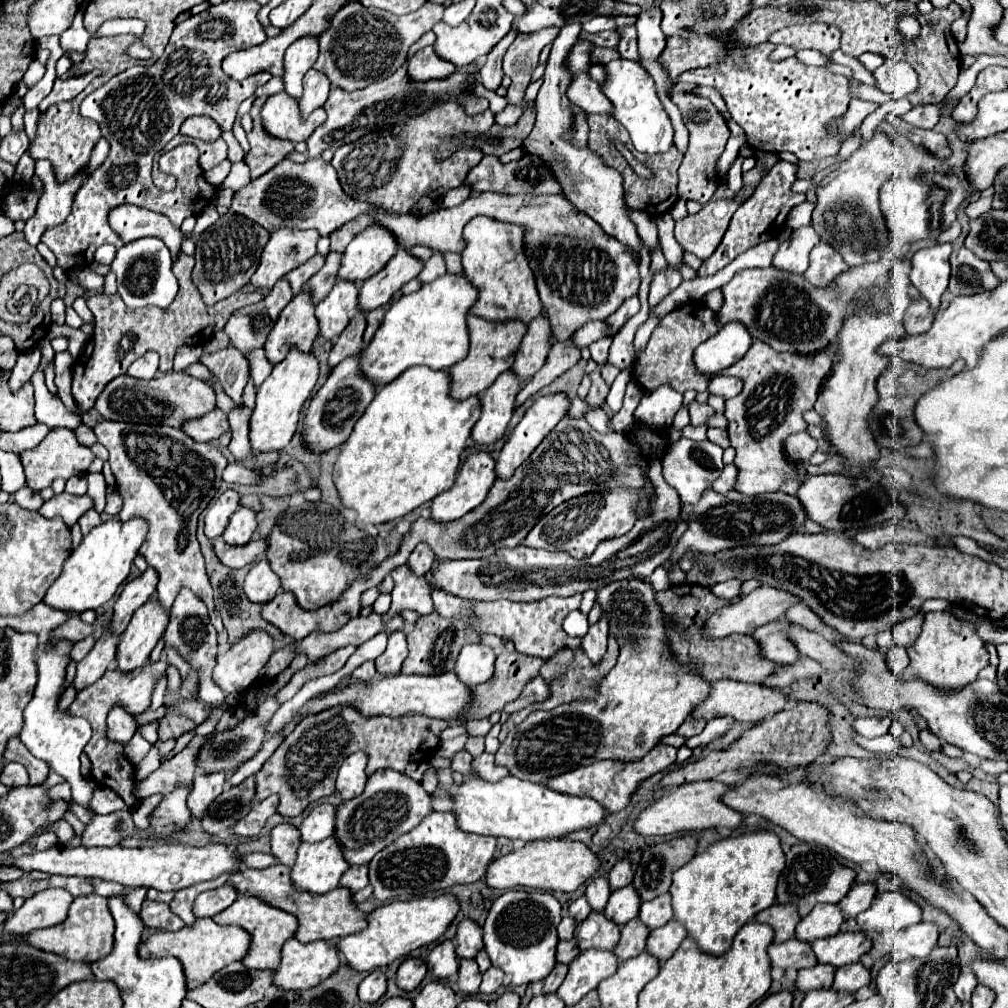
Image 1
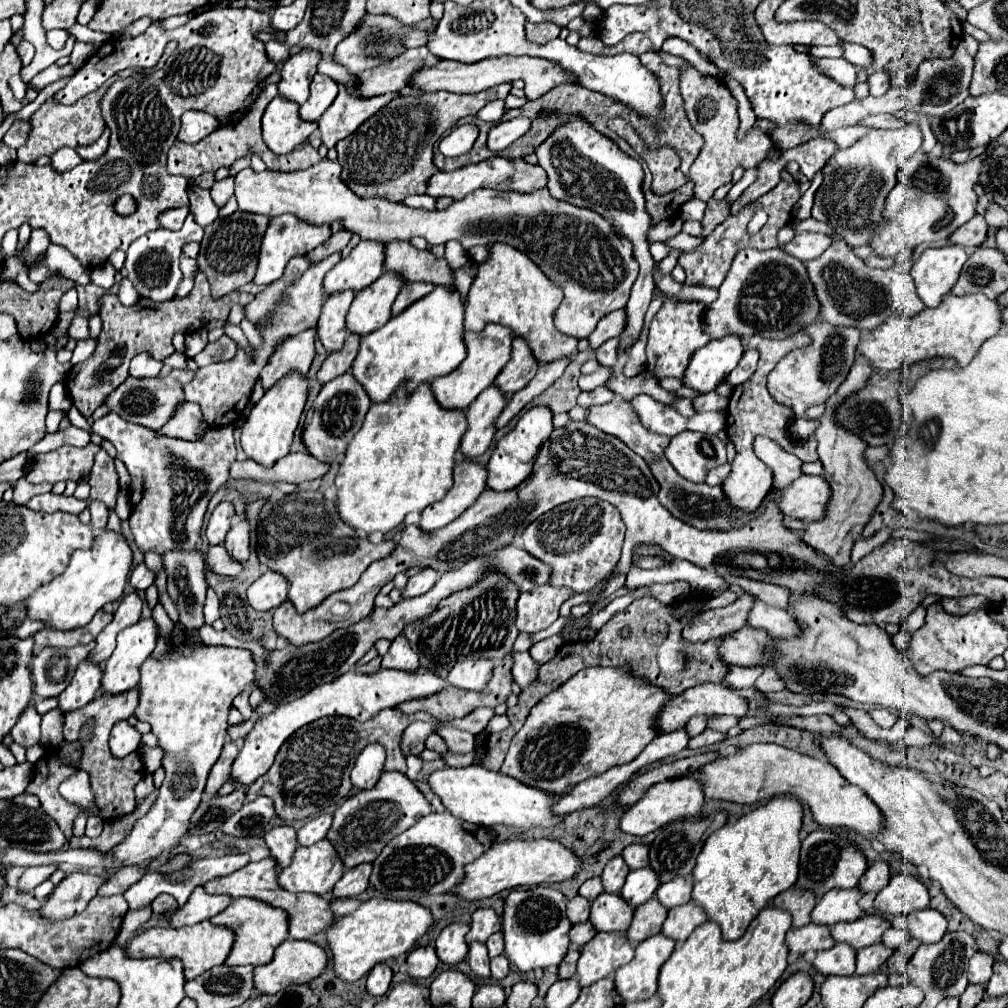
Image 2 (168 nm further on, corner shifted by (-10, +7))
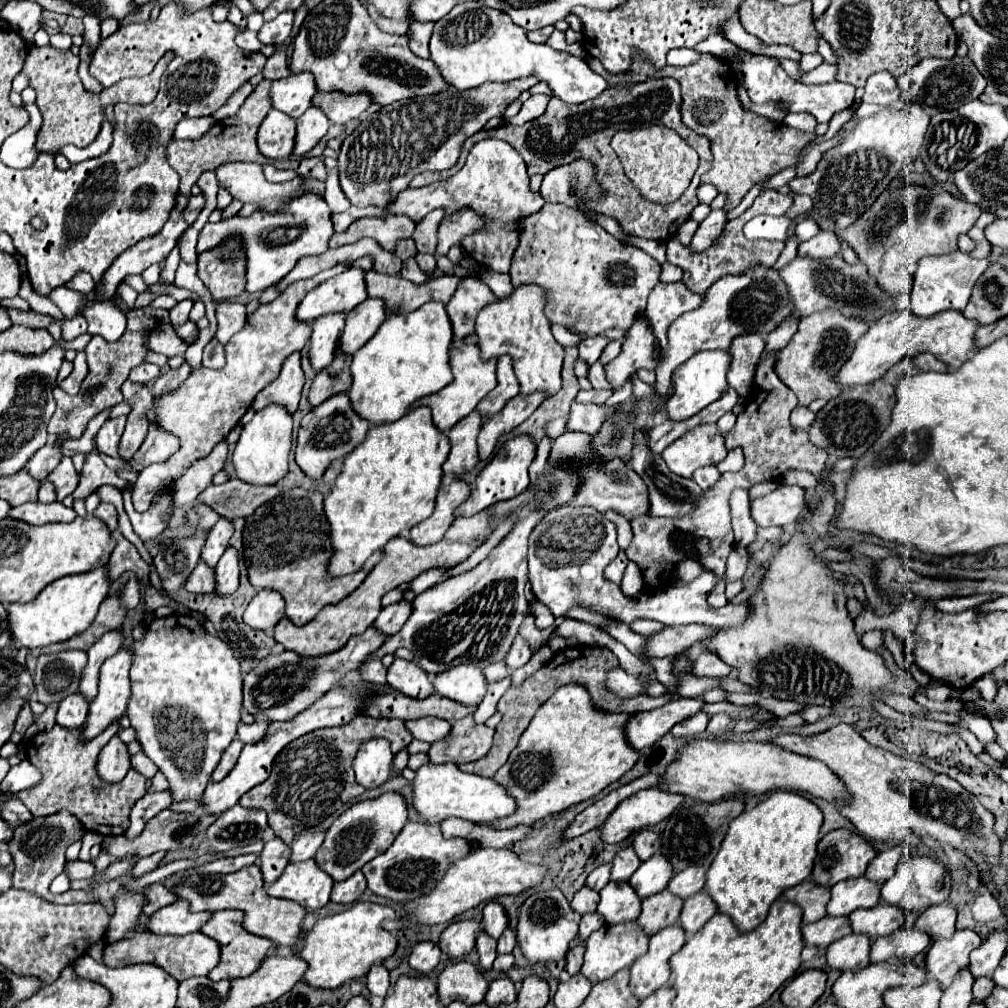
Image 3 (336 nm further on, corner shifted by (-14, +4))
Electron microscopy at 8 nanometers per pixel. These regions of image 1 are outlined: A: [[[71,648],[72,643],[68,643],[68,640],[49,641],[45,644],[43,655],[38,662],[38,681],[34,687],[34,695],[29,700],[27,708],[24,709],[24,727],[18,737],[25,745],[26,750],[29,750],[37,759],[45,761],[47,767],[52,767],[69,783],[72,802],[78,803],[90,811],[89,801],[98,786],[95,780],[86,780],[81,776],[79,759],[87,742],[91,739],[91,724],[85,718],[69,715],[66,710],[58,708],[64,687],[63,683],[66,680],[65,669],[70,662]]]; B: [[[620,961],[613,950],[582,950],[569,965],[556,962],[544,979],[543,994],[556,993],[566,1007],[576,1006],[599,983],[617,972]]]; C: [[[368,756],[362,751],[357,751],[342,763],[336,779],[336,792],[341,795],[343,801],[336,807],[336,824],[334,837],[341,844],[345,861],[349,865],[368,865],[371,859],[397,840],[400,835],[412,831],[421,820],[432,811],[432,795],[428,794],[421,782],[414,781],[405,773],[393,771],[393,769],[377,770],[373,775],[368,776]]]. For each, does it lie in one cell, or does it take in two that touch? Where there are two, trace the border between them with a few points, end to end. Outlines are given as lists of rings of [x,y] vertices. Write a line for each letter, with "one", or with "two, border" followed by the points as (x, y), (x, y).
A: one
B: two, border (568, 966), (566, 975), (556, 988), (556, 991)
C: two, border (368, 776), (364, 789), (359, 794), (343, 800)

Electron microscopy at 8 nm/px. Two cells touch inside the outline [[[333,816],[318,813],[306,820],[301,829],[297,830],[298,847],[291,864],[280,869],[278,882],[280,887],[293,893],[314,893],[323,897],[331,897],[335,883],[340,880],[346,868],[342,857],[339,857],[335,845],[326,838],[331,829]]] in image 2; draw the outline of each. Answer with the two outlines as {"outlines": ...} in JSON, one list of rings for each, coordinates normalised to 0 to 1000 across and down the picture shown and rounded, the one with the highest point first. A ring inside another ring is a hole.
{"outlines":[[[[315,807],[304,813],[299,822],[295,823],[296,838],[309,839],[322,832],[328,822],[330,810],[325,807]]],[[[323,830],[309,839],[296,838],[289,857],[278,862],[276,875],[278,880],[291,886],[312,886],[320,890],[328,890],[332,876],[342,866],[339,850],[336,850],[332,838]]]]}

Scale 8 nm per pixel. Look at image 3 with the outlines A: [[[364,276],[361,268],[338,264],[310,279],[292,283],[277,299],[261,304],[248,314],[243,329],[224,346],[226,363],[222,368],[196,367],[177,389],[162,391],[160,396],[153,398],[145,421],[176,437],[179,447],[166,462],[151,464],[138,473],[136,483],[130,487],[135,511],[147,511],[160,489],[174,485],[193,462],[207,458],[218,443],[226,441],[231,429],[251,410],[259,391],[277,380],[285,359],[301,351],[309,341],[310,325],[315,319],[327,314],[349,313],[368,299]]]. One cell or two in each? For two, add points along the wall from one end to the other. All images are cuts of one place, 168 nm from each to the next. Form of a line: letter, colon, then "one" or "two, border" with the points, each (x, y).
A: two, border (349, 265), (341, 273), (312, 288), (298, 302), (294, 316), (301, 322), (311, 322)

